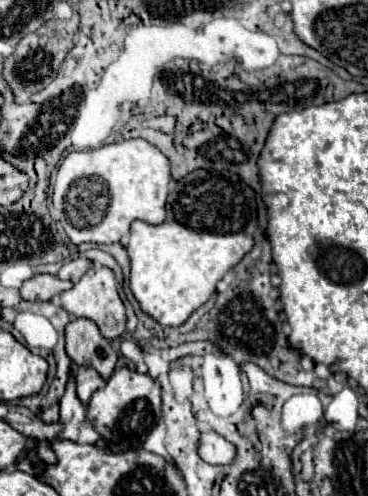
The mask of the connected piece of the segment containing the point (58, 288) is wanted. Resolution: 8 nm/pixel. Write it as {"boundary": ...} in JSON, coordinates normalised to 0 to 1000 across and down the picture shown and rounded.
{"boundary":[[[95,554],[90,563],[63,571],[57,599],[73,607],[133,607],[139,599],[166,595],[193,579],[193,567],[171,567],[155,554]]]}

